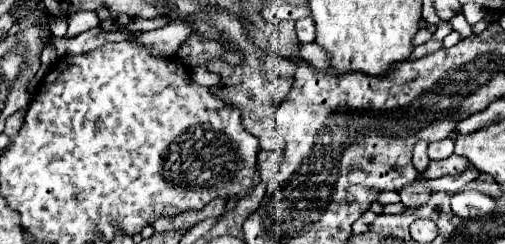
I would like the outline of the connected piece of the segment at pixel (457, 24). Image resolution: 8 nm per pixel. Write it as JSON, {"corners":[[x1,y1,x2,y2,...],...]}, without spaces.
{"corners":[[454,16,454,18,450,20,450,24,454,26,454,30,456,30,462,38,472,36,472,26,466,22,466,18,464,18,464,16]]}

